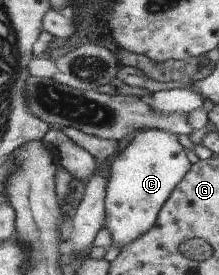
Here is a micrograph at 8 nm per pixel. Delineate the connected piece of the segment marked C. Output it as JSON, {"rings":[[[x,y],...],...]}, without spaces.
{"rings":[[[146,129],[137,133],[119,153],[112,164],[111,178],[107,184],[105,227],[112,235],[112,246],[119,245],[122,250],[155,227],[164,204],[193,168],[188,158],[189,144],[180,140],[175,133]]]}

